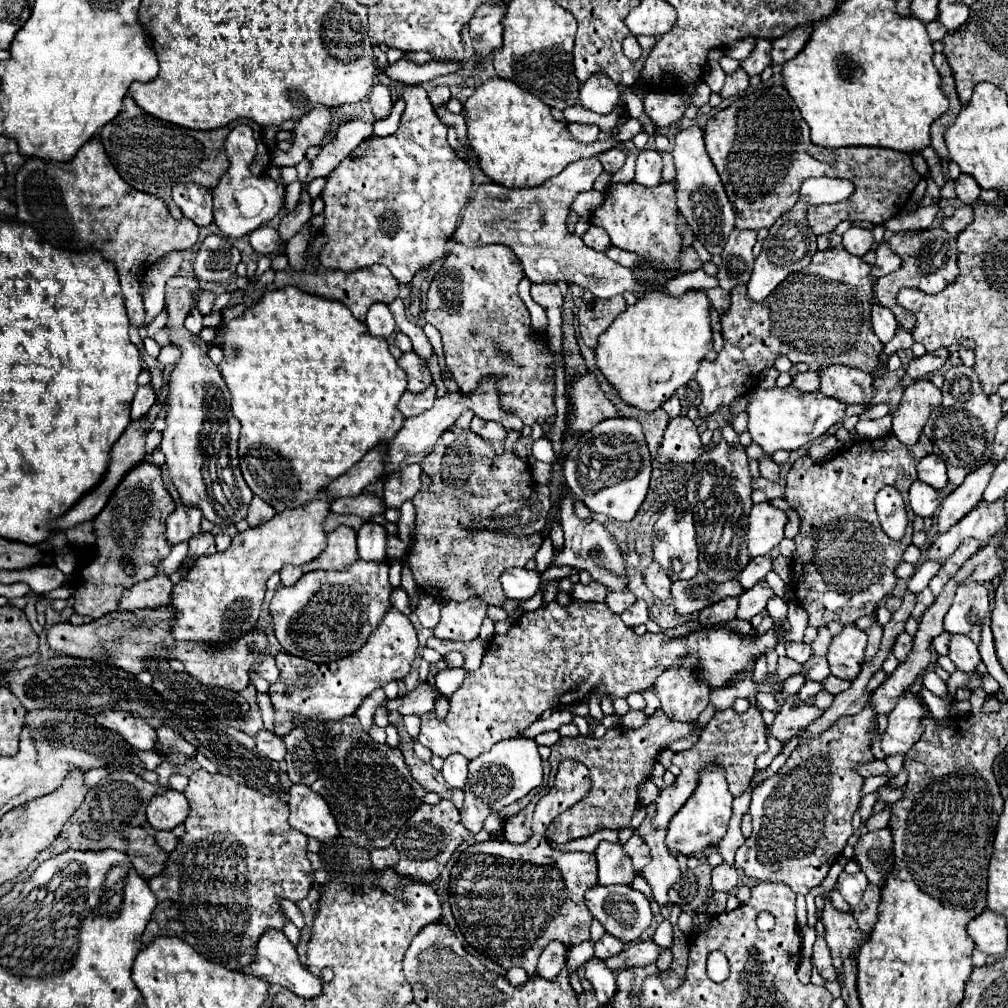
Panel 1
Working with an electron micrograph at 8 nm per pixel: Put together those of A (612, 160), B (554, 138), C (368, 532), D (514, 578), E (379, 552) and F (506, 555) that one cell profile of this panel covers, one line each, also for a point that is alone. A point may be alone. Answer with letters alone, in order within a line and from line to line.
A
B
C E
D
F

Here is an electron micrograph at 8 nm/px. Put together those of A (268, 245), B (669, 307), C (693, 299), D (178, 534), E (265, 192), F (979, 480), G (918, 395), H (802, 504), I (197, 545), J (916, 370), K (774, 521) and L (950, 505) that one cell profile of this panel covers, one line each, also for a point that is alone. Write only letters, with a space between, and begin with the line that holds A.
A
B C
D
E
F L
G
H
I
J
K

